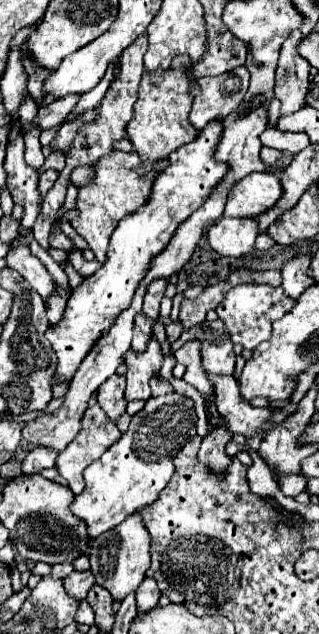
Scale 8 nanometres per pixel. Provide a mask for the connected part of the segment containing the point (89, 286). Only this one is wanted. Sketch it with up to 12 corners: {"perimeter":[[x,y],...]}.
{"perimeter":[[213,121],[169,155],[149,203],[113,231],[47,337],[69,383],[131,305],[149,257],[227,167]]}

